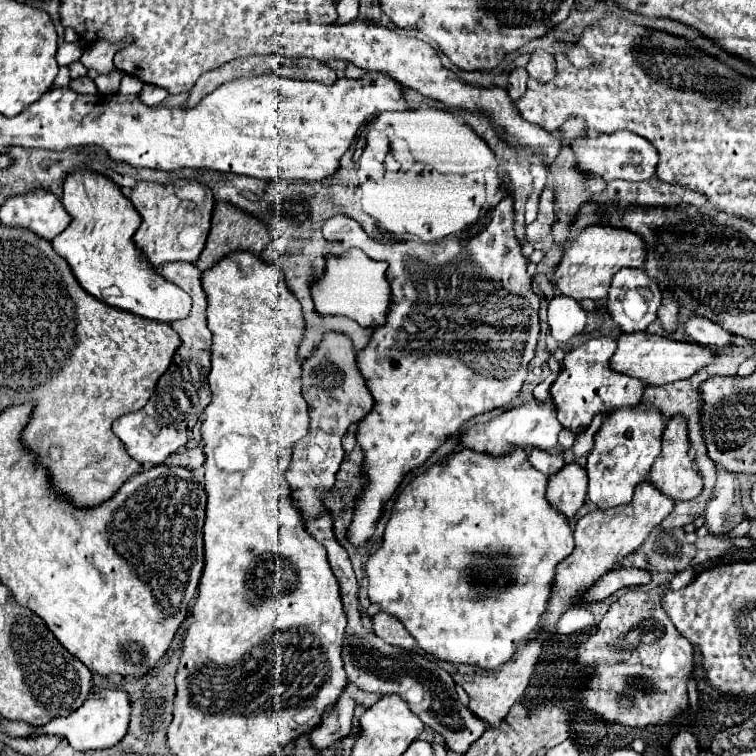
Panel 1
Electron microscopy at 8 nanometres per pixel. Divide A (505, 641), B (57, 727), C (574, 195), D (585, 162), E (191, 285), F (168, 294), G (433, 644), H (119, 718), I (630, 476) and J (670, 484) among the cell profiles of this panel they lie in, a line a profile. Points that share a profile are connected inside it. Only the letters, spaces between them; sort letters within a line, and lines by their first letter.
A G
B H
C
D
E
F
I
J

